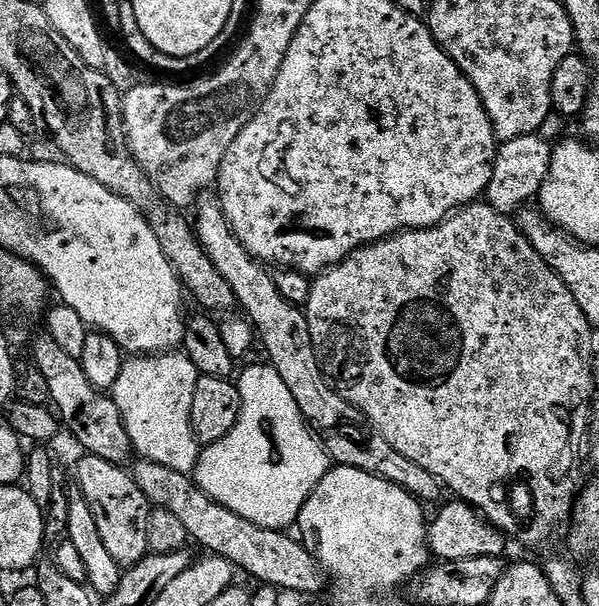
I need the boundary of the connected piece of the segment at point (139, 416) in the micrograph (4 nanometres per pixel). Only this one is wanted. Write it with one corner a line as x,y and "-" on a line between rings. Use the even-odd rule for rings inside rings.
184,353
129,357
111,390
134,452
142,459
167,465
167,469
188,476
192,476
202,453
192,427
192,401
198,376
195,365

